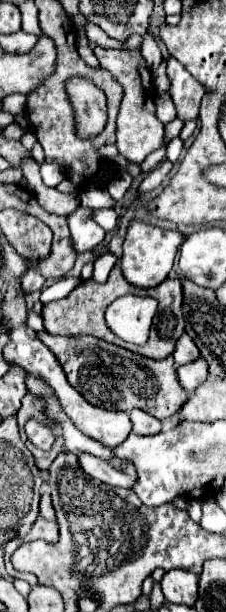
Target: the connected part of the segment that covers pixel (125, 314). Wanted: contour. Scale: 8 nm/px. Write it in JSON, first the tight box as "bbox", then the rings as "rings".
{"bbox":[105,295,157,345],"rings":[[[127,295],[109,305],[109,309],[105,311],[105,323],[123,341],[143,345],[149,337],[155,311],[157,311],[155,299]]]}

